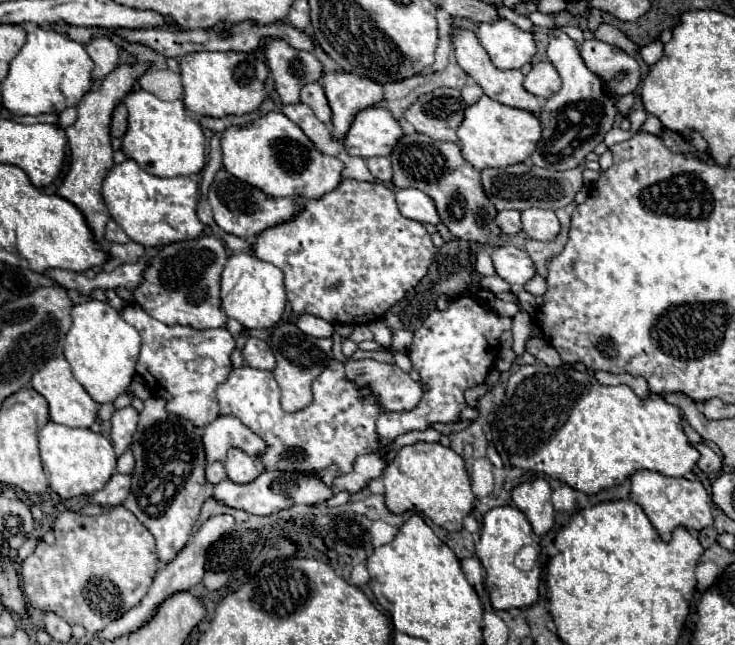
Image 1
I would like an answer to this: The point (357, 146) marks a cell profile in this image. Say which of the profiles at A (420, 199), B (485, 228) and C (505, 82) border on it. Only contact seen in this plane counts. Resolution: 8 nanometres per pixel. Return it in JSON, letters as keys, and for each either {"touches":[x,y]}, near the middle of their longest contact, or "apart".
{"A":"apart","B":{"touches":[394,145]},"C":"apart"}

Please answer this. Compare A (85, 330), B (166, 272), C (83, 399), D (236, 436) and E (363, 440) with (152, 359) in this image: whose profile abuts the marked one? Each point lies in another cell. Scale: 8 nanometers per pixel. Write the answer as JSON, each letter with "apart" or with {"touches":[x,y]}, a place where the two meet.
{"A":{"touches":[138,334]},"B":{"touches":[173,324]},"C":"apart","D":{"touches":[210,423]},"E":{"touches":[216,389]}}

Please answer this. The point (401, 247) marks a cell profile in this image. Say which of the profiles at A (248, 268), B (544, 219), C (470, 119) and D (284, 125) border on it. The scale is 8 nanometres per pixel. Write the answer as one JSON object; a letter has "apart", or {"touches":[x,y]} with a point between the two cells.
{"A":{"touches":[280,270]},"B":"apart","C":"apart","D":{"touches":[324,194]}}

